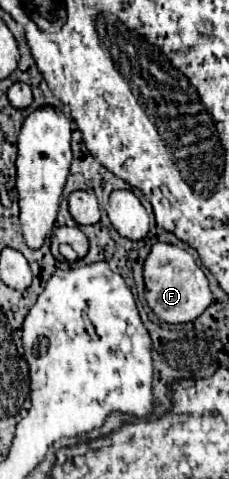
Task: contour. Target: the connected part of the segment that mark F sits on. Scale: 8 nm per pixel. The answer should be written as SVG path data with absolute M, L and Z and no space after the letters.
M156 243L144 263L144 281L146 281L146 301L154 313L166 323L188 323L204 313L212 303L212 291L204 271L196 265L194 257L170 243Z

